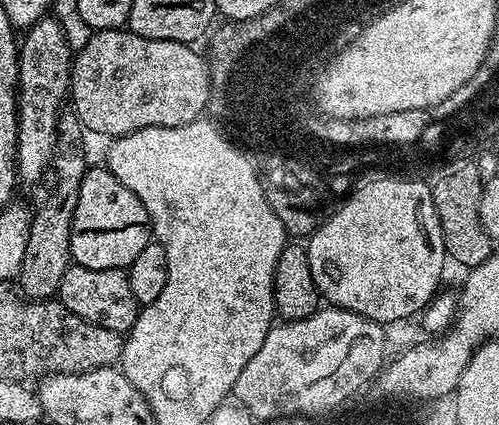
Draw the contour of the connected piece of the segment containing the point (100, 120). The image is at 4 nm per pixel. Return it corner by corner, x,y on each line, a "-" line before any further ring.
125,28
91,32
88,43
73,54
70,66
68,101
83,130
109,139
140,131
148,113
150,117
158,113
156,93
166,89
162,79
170,63
174,63
174,41
144,39

